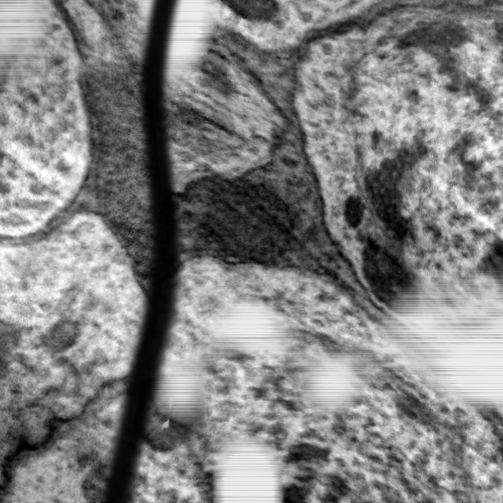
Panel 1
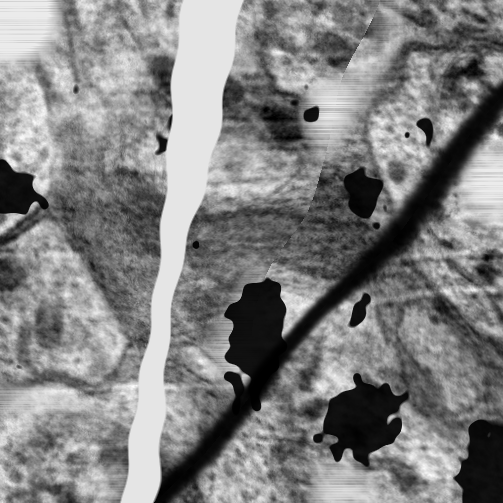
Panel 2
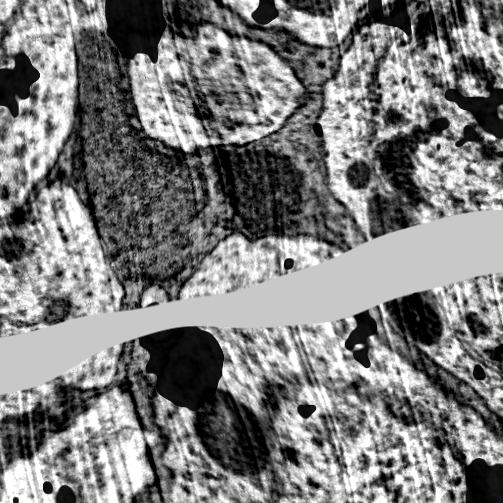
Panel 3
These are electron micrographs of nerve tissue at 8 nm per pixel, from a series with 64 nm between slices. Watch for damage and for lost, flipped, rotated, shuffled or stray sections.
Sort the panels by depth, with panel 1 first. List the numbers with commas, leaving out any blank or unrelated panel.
1, 3, 2

